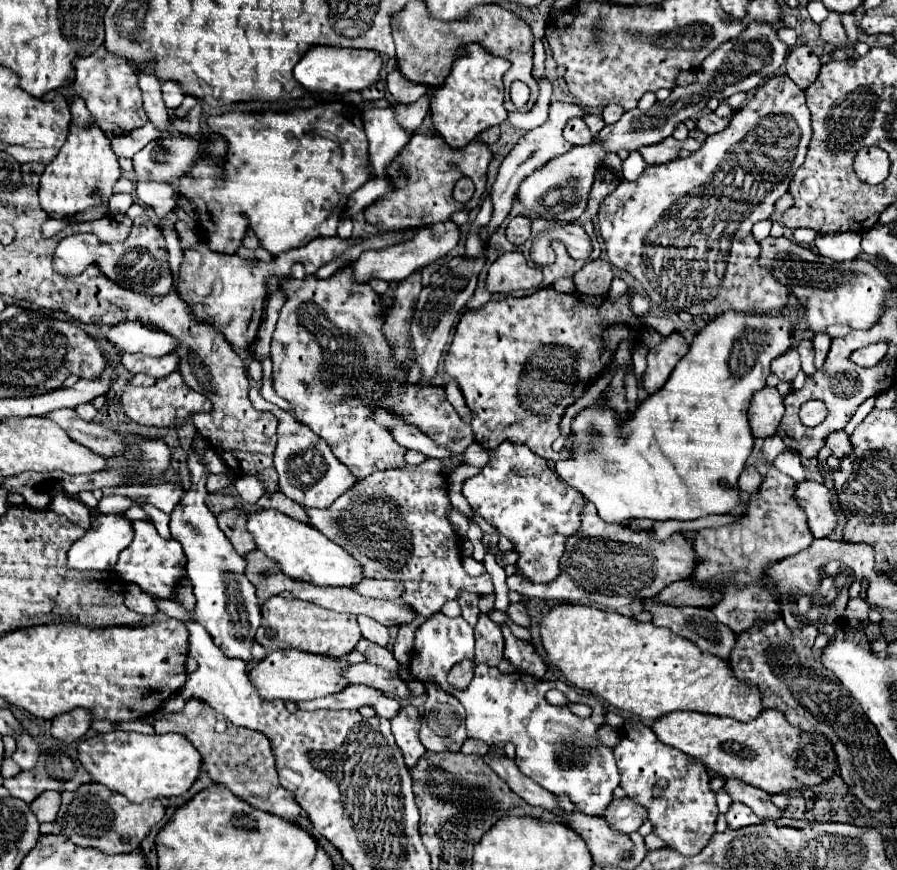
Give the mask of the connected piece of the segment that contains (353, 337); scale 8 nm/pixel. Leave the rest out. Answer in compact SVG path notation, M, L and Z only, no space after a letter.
M347 267L347 269L339 271L337 275L333 275L333 277L329 277L329 279L323 279L323 281L319 281L319 279L315 279L315 277L307 277L305 281L291 279L291 281L283 283L281 289L287 293L287 301L285 301L285 305L283 305L283 309L281 309L281 315L279 315L279 321L277 321L273 339L271 339L273 389L275 389L275 393L281 395L283 399L287 399L287 401L291 403L291 407L293 407L293 411L295 411L295 417L297 417L301 423L309 425L309 429L315 431L315 435L319 435L321 439L325 439L327 445L331 447L333 455L337 455L337 459L341 459L341 463L345 463L345 465L351 469L351 473L353 473L355 477L359 477L359 479L363 479L363 477L367 477L367 475L371 475L371 473L375 473L375 471L387 471L387 469L395 469L395 467L401 468L406 465L404 457L405 453L407 453L407 449L401 447L401 445L393 439L389 427L379 425L379 423L375 423L375 421L371 419L371 411L369 411L371 407L385 407L385 409L393 411L395 415L399 415L401 419L405 419L405 423L415 425L421 433L425 433L427 437L431 437L435 443L449 447L453 455L463 453L463 451L475 441L475 439L473 439L471 425L467 425L467 423L463 423L463 421L459 419L457 411L453 409L453 405L451 405L451 403L447 401L447 397L445 397L445 389L441 389L441 387L431 387L431 385L409 383L409 379L407 379L409 369L405 369L403 365L399 365L399 363L395 361L395 357L393 357L393 353L391 353L391 347L389 347L389 343L387 343L387 339L385 339L385 335L383 335L383 319L385 319L387 311L381 309L381 295L377 295L377 293L375 293L369 285L365 285L365 283L363 283L363 285L353 283L351 277L353 277L353 275L351 275L351 267Z

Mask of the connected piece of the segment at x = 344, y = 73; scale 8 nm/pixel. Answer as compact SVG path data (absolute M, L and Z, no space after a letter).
M311 47L295 65L295 79L309 91L329 91L345 95L349 91L363 91L379 81L383 59L379 51L369 49L339 49L339 47Z

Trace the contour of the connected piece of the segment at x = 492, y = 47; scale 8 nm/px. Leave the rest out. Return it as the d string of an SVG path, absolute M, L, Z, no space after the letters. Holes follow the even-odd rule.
M411 1L403 11L393 15L391 25L393 25L395 47L397 47L399 71L407 79L411 79L415 83L439 87L447 79L447 75L451 71L451 65L453 65L453 59L457 59L459 55L465 53L465 45L479 43L491 55L497 55L497 57L503 57L503 59L511 61L511 67L509 67L507 75L503 77L503 81L505 81L505 109L507 111L521 111L521 113L527 113L527 111L533 109L533 105L537 101L537 95L539 95L539 85L531 77L533 33L529 29L529 25L519 21L511 11L507 11L499 5L473 7L473 11L465 19L445 23L445 21L433 19L433 15L429 15L429 9L425 7L425 3ZM515 79L525 81L531 87L531 101L527 101L525 107L515 107L509 101L509 85Z

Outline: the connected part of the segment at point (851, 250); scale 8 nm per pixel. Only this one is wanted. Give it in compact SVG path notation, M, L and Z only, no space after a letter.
M841 233L841 235L819 235L819 255L829 257L831 261L843 263L855 259L861 251L859 233Z

